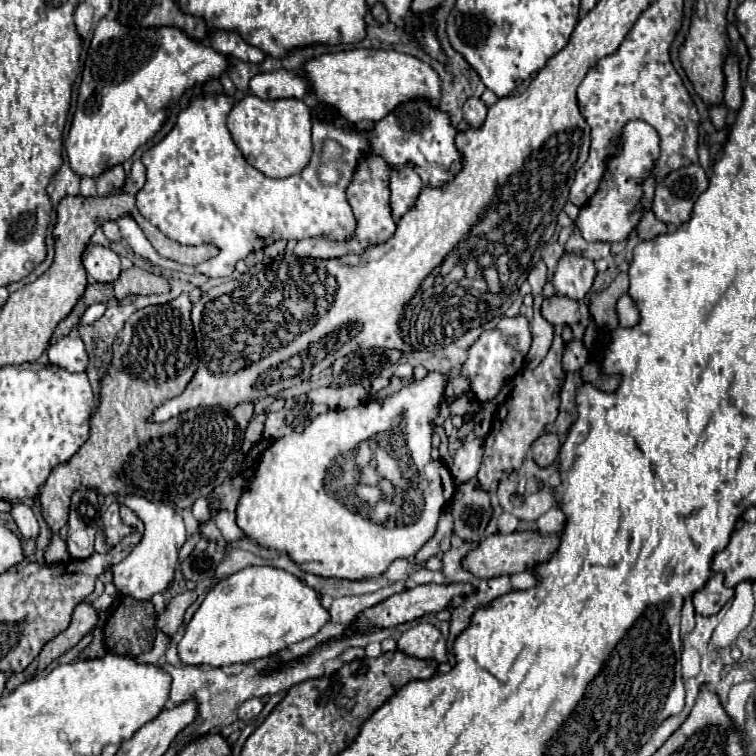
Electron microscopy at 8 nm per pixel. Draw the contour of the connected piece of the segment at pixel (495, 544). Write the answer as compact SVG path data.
M524 531L524 533L510 533L510 535L500 535L494 533L486 537L476 549L468 551L466 557L462 559L462 567L470 571L478 579L490 579L498 575L512 575L512 573L522 573L528 567L534 569L536 563L548 561L550 555L558 549L558 535L540 535L536 531Z

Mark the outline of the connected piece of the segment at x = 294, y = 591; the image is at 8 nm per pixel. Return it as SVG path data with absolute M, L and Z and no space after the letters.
M248 565L210 589L192 621L188 623L182 641L178 643L178 655L180 661L188 665L226 667L234 663L248 663L254 659L276 655L282 649L316 635L328 621L330 613L326 607L322 607L316 589L308 587L304 581L284 569L276 569L270 565Z

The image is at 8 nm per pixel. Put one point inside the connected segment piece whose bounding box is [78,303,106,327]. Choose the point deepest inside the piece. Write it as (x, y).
(94, 312)

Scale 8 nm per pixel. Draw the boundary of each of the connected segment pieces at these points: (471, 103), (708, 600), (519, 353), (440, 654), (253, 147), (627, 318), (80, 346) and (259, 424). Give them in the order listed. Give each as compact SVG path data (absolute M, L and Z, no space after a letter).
M476 97L468 99L464 105L464 121L476 129L484 123L484 117L486 117L486 105Z
M712 573L704 589L692 597L692 603L696 613L708 617L708 615L716 615L724 607L724 603L730 601L732 597L734 597L734 589L724 587L724 575Z
M516 315L516 317L502 317L498 327L492 331L484 331L470 347L468 347L468 359L462 363L460 367L460 375L470 379L470 391L476 395L478 401L486 403L490 399L494 399L504 381L514 377L522 367L524 367L524 359L528 355L530 349L530 327L528 327L528 319L524 315Z
M418 623L410 627L396 643L398 649L410 657L436 659L438 663L446 663L446 641L442 633L430 623Z
M246 95L228 113L228 131L242 151L244 159L268 177L290 177L300 173L312 155L312 115L302 99L262 101L256 95Z
M625 294L616 301L616 313L618 315L619 325L621 327L634 327L640 319L638 315L638 309L634 305L634 301L630 299L630 295Z
M68 335L60 339L56 345L50 345L48 357L50 357L50 363L68 371L86 371L88 367L86 345L78 335Z
M262 409L260 413L256 413L250 423L248 423L248 429L246 429L246 437L244 437L244 445L242 445L242 453L240 453L240 461L244 459L244 455L250 451L250 447L262 439L262 433L264 433L264 421L266 421L268 413L266 409Z

